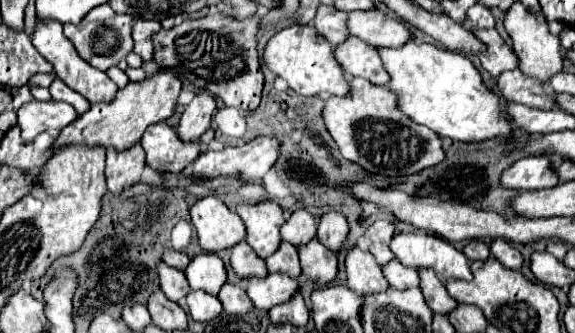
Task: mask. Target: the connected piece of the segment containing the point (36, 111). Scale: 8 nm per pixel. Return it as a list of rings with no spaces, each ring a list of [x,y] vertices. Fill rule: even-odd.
[[[55,100],[27,102],[19,108],[17,116],[19,116],[17,124],[21,128],[21,136],[25,142],[33,140],[41,132],[59,132],[79,118],[71,104]]]

